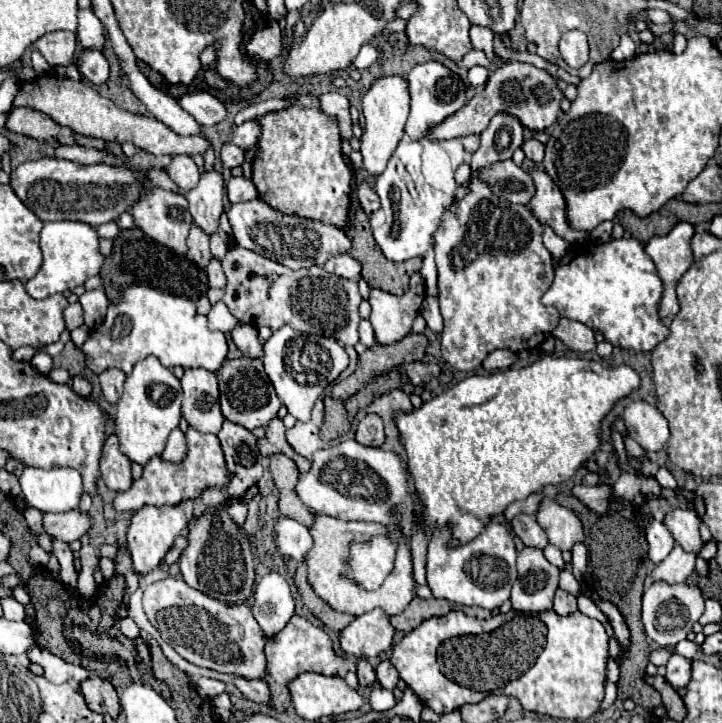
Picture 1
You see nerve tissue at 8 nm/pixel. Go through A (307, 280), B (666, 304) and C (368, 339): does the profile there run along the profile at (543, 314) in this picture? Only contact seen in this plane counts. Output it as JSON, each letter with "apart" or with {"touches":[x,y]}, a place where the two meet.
{"A":"apart","B":"apart","C":"apart"}

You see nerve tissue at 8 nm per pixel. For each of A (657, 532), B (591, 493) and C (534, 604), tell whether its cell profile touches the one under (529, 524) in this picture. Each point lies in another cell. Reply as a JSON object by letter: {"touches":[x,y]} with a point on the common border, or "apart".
{"A":"apart","B":"apart","C":{"touches":[532,546]}}

